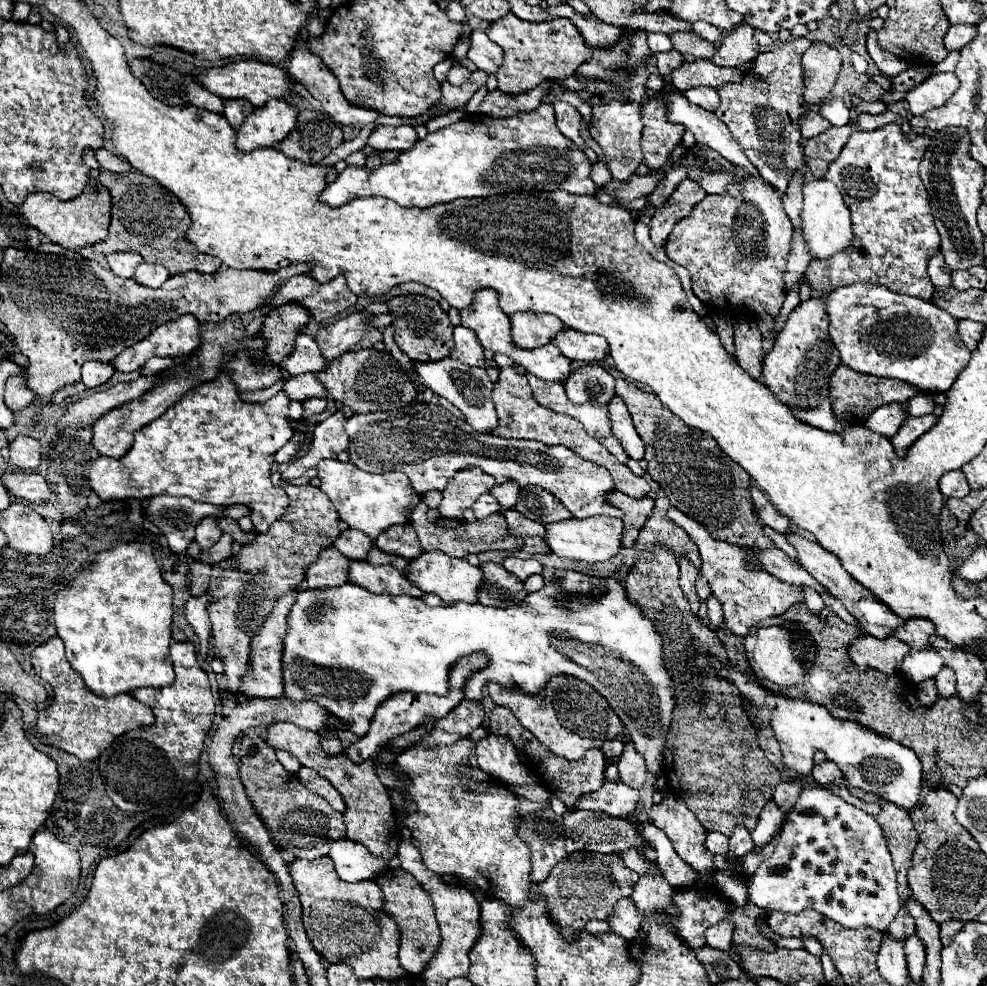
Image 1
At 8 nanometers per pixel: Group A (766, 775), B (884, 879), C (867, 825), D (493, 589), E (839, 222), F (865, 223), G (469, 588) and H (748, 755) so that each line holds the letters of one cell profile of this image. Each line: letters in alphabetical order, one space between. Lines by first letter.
A H
B C
D
E
F
G

